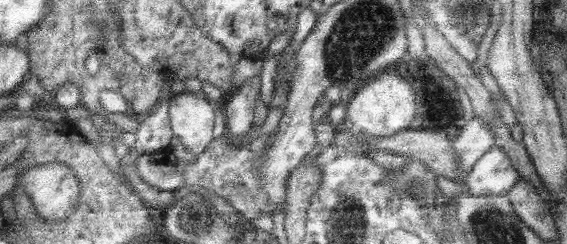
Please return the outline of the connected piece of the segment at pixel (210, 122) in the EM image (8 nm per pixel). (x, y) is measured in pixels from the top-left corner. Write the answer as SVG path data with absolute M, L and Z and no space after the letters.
M181 92L172 96L169 120L175 136L184 148L200 155L209 149L209 136L213 136L215 114L209 110L209 99L203 92Z

